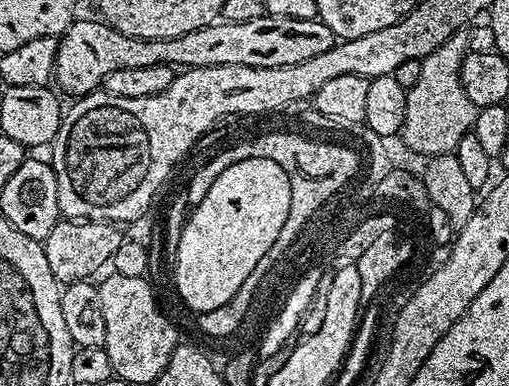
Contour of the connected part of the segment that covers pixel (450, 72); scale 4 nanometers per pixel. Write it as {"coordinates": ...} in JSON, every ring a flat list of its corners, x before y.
{"coordinates":[[456,34,448,38,433,54,424,58,417,82,407,89,405,122,401,141,411,152,422,158,445,156,454,153,455,148,474,129,476,107,469,102,465,86,461,86,461,62,468,54,467,37]]}

